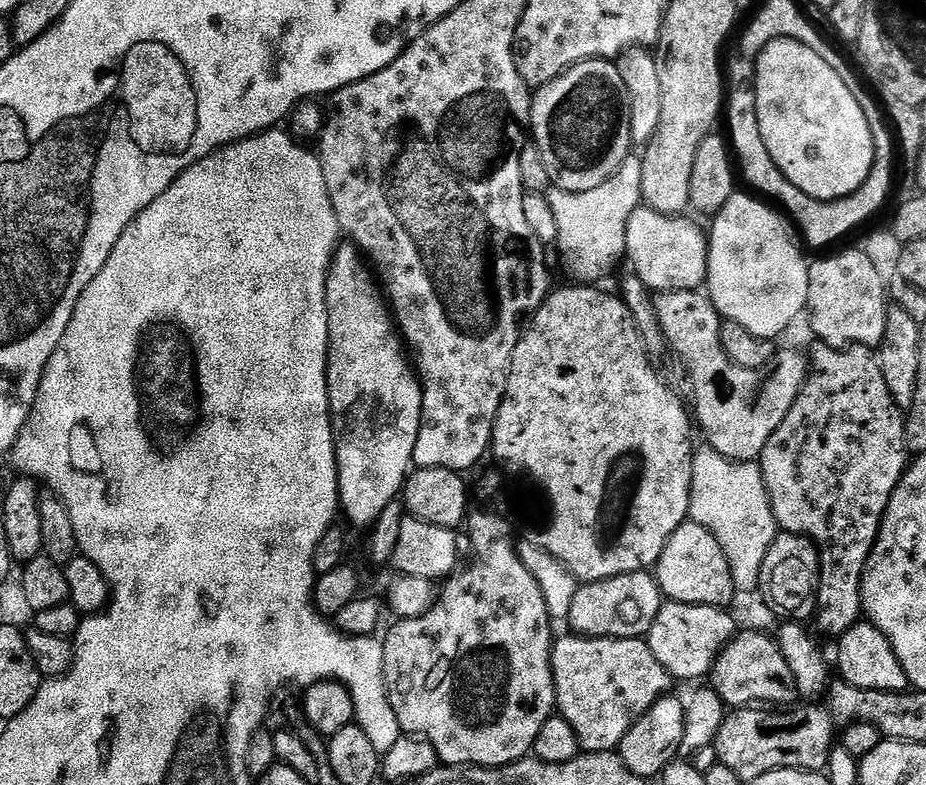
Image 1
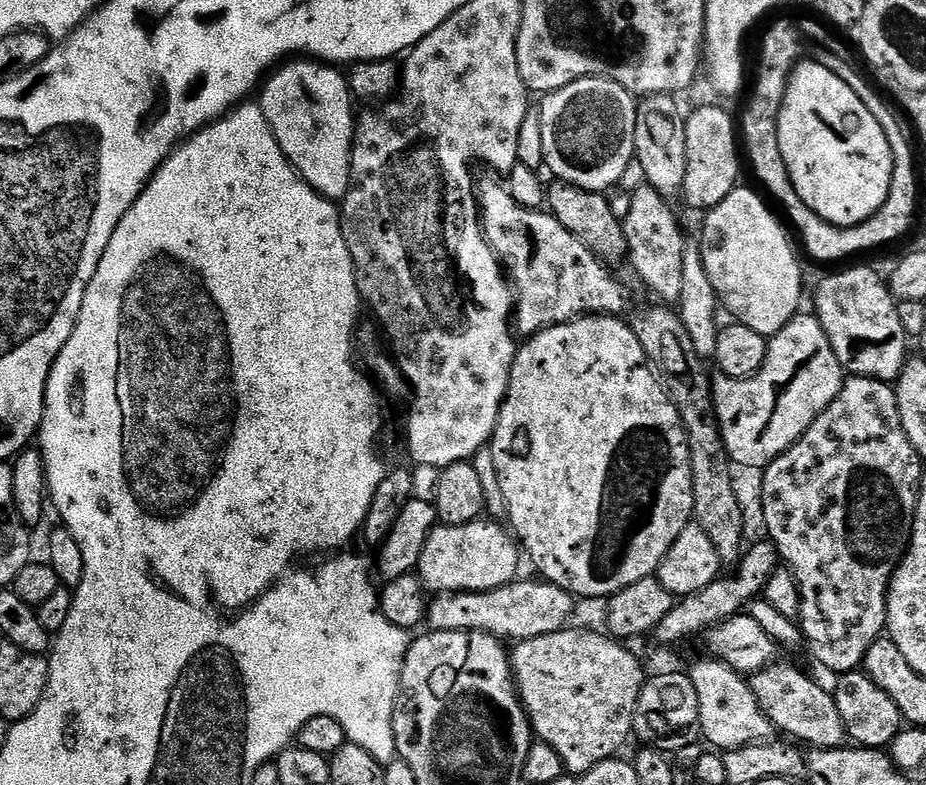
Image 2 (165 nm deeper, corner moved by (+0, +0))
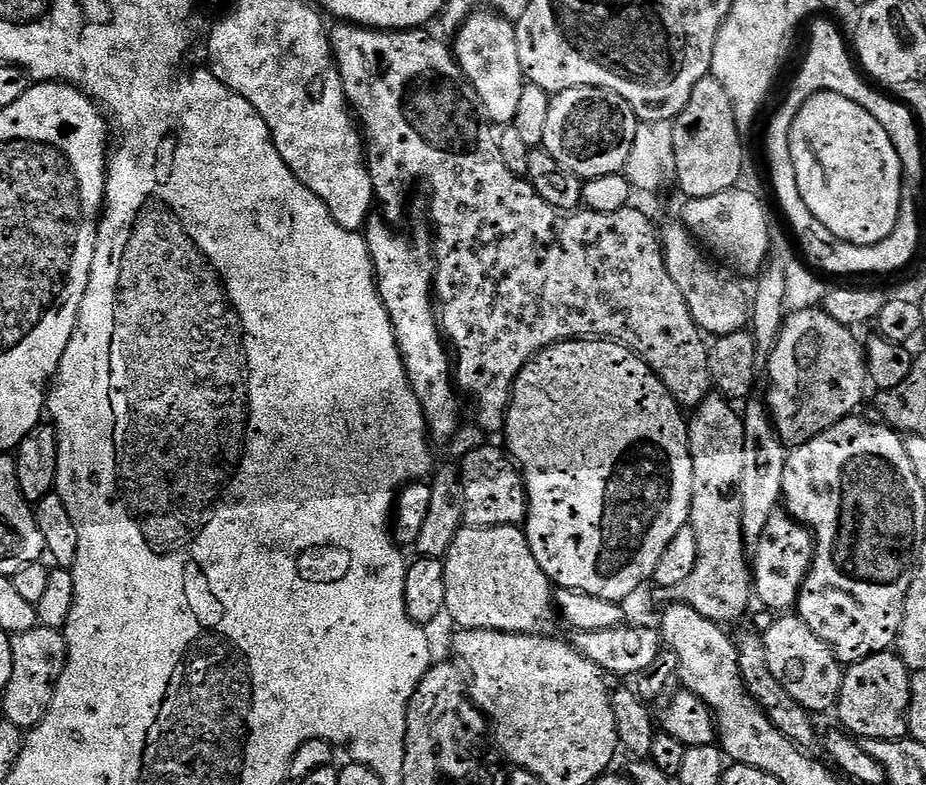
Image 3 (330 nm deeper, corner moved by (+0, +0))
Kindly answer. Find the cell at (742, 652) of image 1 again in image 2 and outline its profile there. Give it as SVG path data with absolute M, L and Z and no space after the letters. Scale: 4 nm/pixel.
M773 662L767 664L762 671L753 672L750 676L754 698L758 698L758 706L766 714L766 718L770 718L773 729L777 733L785 732L788 735L785 737L791 738L801 745L809 744L807 747L812 750L845 747L846 741L848 740L848 731L842 722L842 714L838 714L835 695L829 689L827 692L818 681L811 680L802 669L795 668L792 664L780 663Z

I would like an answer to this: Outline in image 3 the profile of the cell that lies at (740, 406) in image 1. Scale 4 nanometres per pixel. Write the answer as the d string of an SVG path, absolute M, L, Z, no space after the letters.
M820 306L785 315L780 336L766 356L768 376L772 379L766 405L772 423L785 445L801 448L806 442L822 435L830 430L830 426L834 426L839 420L845 420L859 409L856 407L863 402L864 395L870 389L870 377L865 349L856 341L852 332L855 331L849 325L834 322L834 318L830 318L830 314Z

